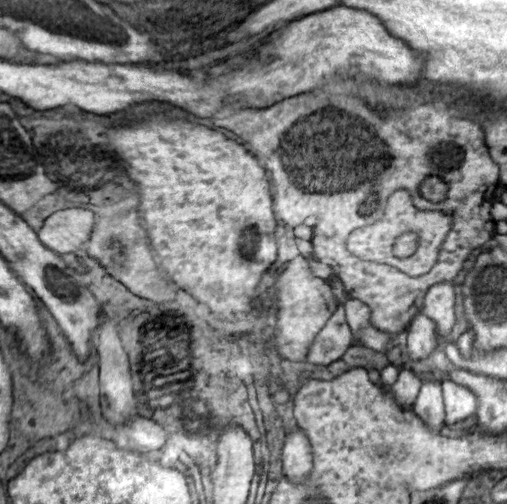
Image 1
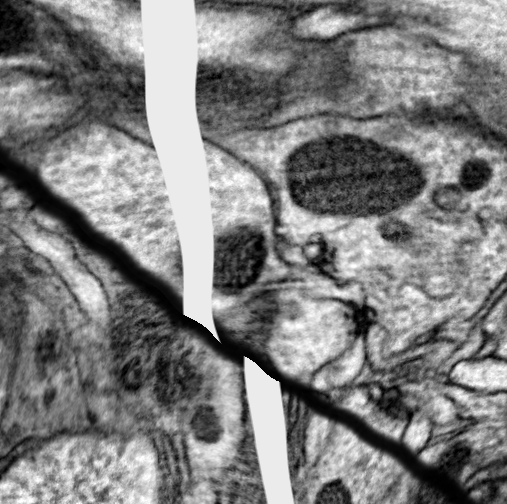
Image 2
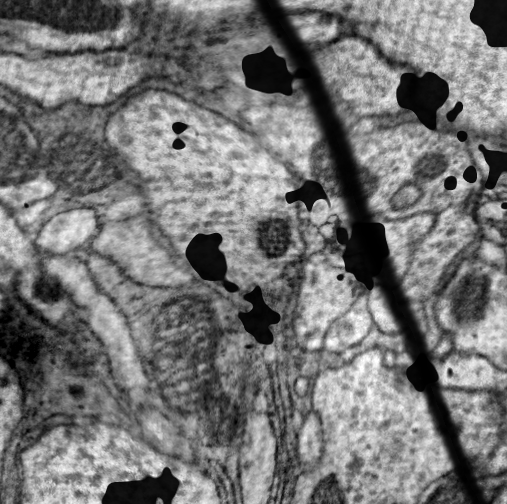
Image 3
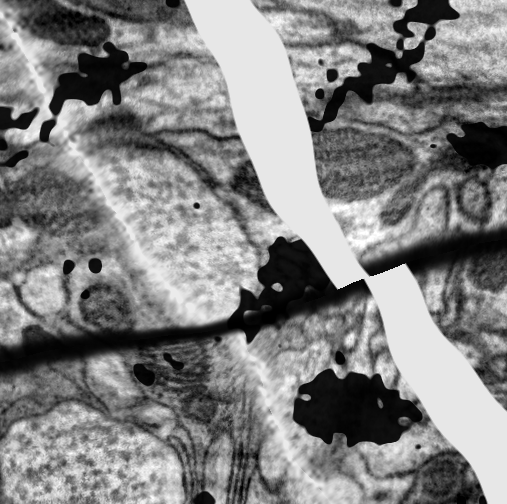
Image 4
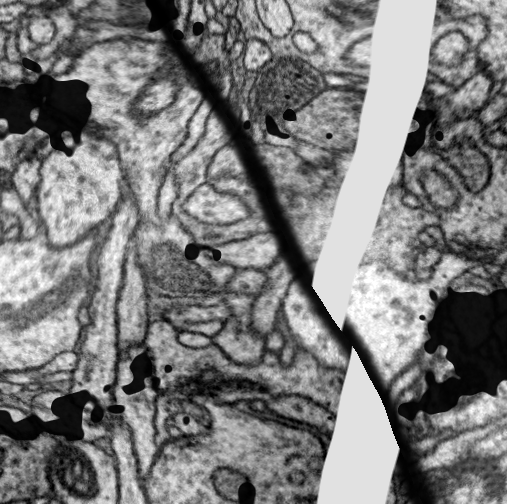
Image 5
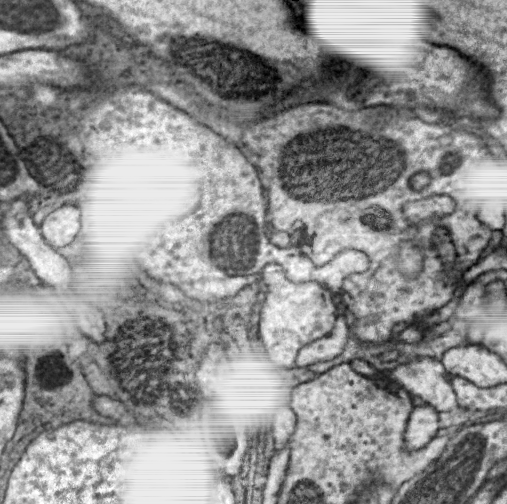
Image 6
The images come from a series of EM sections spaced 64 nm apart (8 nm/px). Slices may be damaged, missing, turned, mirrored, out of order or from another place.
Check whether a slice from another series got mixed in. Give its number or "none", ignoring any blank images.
5

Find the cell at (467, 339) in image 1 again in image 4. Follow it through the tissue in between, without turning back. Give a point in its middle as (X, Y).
(453, 303)

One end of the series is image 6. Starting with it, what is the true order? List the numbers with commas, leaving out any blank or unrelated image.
6, 2, 3, 1, 4

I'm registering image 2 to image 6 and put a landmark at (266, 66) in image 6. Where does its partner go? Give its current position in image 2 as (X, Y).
(269, 81)

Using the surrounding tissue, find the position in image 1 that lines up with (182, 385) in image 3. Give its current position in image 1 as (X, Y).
(153, 385)

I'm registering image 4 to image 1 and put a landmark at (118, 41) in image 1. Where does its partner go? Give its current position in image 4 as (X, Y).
(92, 34)

